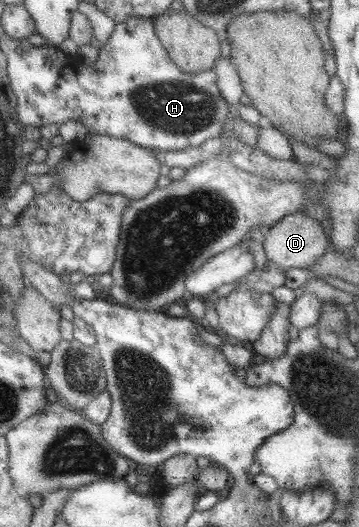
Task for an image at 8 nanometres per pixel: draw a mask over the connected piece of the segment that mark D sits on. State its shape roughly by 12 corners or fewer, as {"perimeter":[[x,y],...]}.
{"perimeter":[[300,210],[266,228],[268,262],[306,268],[327,250],[322,226]]}

